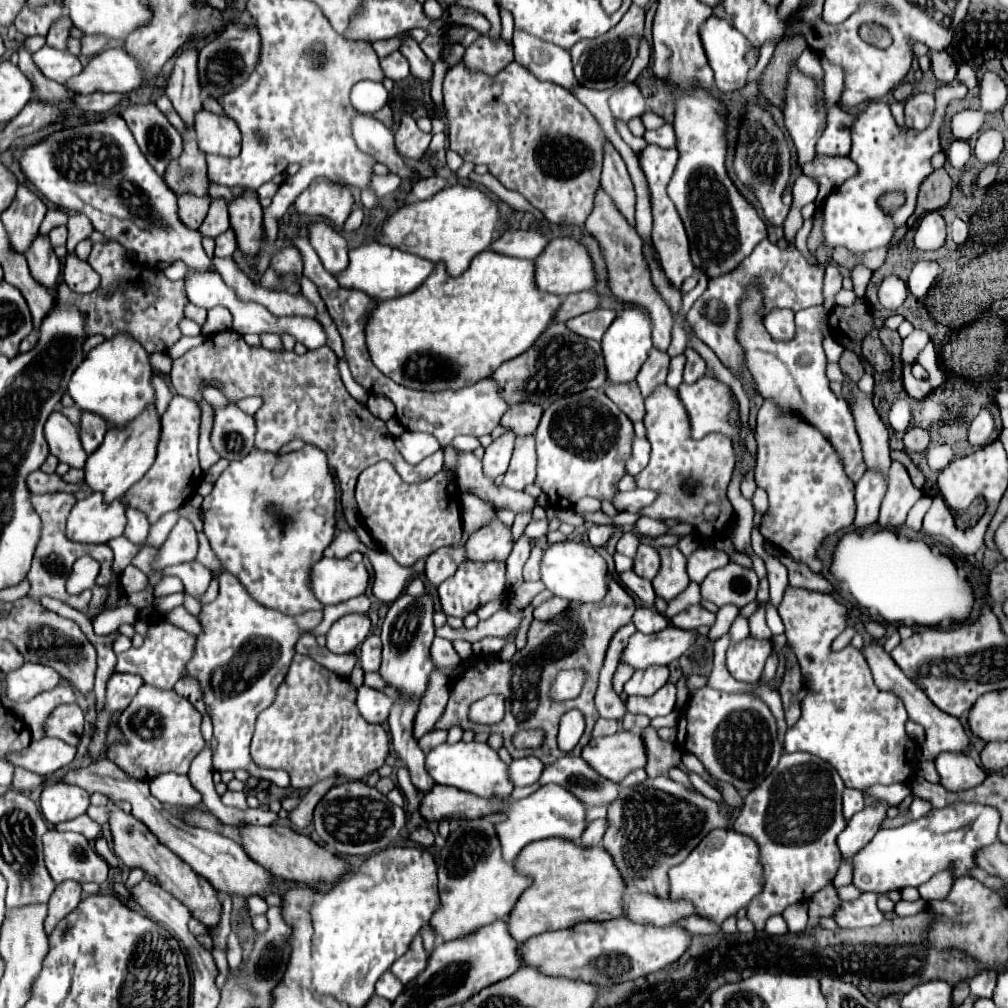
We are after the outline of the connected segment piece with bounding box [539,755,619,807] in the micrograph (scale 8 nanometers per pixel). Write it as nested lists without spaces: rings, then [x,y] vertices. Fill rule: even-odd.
[[[565,755],[553,761],[553,765],[545,765],[539,783],[563,785],[589,807],[599,803],[611,803],[619,791],[617,783],[607,781],[601,775],[597,777],[597,773],[581,757],[573,755]]]

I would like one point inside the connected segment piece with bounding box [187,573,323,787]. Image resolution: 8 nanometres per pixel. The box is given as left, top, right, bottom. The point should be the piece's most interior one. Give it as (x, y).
(245, 650)

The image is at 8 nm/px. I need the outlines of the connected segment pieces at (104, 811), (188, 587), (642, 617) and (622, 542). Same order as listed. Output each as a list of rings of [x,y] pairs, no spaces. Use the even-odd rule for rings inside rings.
[[[90,805],[88,810],[87,810],[87,814],[94,820],[96,821],[98,824],[105,824],[106,822],[108,822],[109,819],[109,812],[108,809],[103,806],[93,806]]]
[[[197,561],[173,565],[173,567],[165,569],[163,573],[159,573],[159,579],[161,579],[165,573],[177,575],[177,577],[183,581],[183,585],[185,585],[185,593],[189,593],[189,595],[195,597],[195,599],[199,599],[201,595],[205,595],[205,591],[209,589],[211,577],[213,577],[211,571],[205,569],[203,565],[199,565]]]
[[[647,607],[635,611],[633,623],[635,623],[637,631],[641,631],[641,633],[659,633],[667,627],[667,619],[661,613],[657,613],[655,609],[647,609]]]
[[[623,533],[621,539],[617,541],[617,551],[619,551],[621,555],[631,557],[631,559],[635,559],[637,547],[639,547],[639,537],[635,537],[633,533]]]

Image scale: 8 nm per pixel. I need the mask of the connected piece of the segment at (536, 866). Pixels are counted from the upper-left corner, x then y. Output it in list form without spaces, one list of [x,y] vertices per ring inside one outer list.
[[[553,837],[553,839],[541,839],[529,843],[517,859],[517,871],[533,877],[531,887],[523,891],[519,897],[517,905],[511,911],[509,917],[509,933],[523,943],[529,937],[541,935],[545,931],[557,931],[557,929],[567,929],[583,921],[607,921],[607,919],[617,919],[623,917],[623,897],[625,897],[625,879],[621,877],[621,871],[617,865],[613,865],[613,857],[609,857],[609,851],[605,847],[595,845],[595,847],[585,847],[581,843]]]

